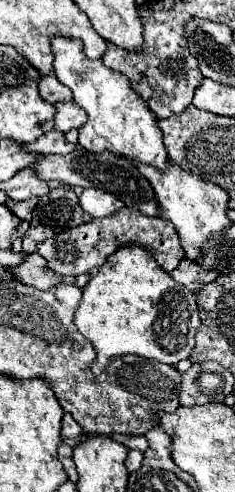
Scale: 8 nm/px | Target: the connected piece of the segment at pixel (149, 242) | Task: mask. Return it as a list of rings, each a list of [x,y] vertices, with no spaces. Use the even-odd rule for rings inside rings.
[[[128,206],[116,210],[114,214],[106,218],[94,218],[82,226],[70,228],[46,242],[40,242],[36,246],[36,252],[48,260],[50,270],[62,276],[80,276],[80,274],[90,272],[94,266],[100,266],[102,262],[106,262],[108,256],[112,256],[118,248],[128,246],[128,244],[138,244],[138,246],[148,248],[166,272],[172,272],[184,258],[178,232],[170,220],[144,216],[136,208],[128,208]]]

